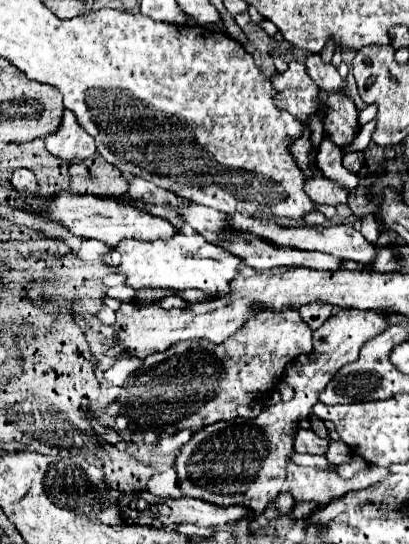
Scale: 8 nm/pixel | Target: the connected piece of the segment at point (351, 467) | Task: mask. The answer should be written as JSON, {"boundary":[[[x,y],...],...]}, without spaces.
{"boundary":[[[353,455],[353,459],[349,461],[349,463],[343,463],[343,465],[339,465],[339,469],[337,469],[337,473],[343,477],[343,479],[349,479],[349,477],[353,477],[359,469],[365,469],[367,467],[367,463],[361,459],[361,457],[357,457],[357,455]]]}

